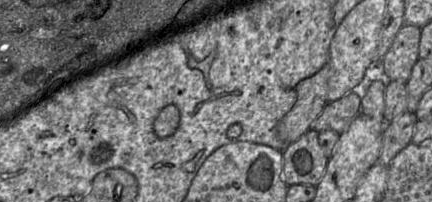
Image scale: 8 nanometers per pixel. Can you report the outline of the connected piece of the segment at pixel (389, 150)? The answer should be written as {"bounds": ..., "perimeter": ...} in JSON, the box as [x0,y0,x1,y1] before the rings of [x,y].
{"bounds":[380,111,416,168],"perimeter":[[[406,111],[385,124],[380,163],[388,168],[393,158],[412,142],[416,122],[415,113]]]}

